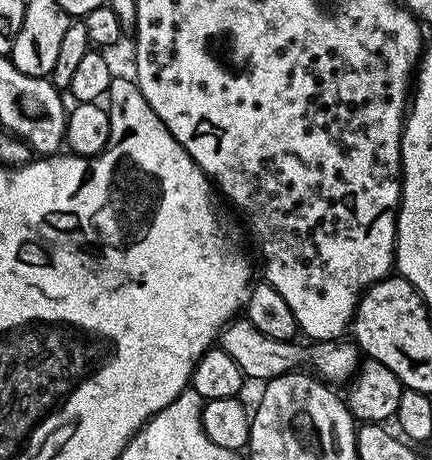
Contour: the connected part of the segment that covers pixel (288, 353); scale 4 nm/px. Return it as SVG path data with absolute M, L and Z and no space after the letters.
M248 318L230 320L222 328L219 337L219 347L227 354L231 354L231 358L235 358L242 377L248 379L250 376L253 380L264 382L274 380L276 376L282 376L288 372L298 370L308 370L326 385L341 383L341 385L344 385L353 379L353 374L357 371L359 363L359 349L356 343L350 342L345 338L309 342L306 343L306 348L297 343L293 340L267 338L267 334L255 330L255 326Z

